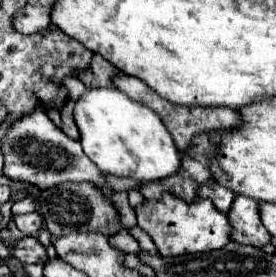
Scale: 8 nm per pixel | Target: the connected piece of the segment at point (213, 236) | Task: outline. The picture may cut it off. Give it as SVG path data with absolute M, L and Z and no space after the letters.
M166 193L162 195L160 201L144 201L142 205L138 205L136 215L138 215L138 227L152 237L162 257L178 257L188 253L206 253L222 249L232 239L232 227L228 223L228 217L222 215L210 203L210 199L196 197L194 203L186 203Z

